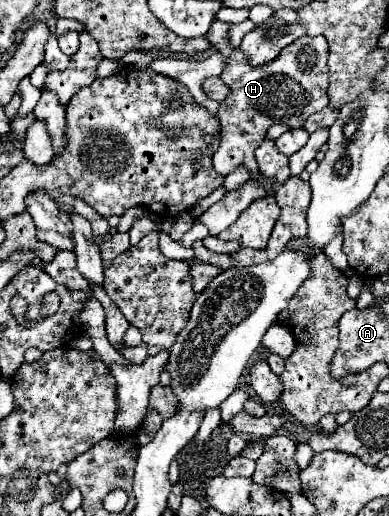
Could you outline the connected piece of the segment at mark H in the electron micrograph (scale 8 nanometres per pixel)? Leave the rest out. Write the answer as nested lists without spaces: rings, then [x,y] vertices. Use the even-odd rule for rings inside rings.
[[[214,19],[206,33],[212,47],[222,51],[226,57],[226,67],[220,79],[232,89],[218,109],[222,143],[212,157],[212,163],[220,175],[232,173],[242,163],[256,173],[258,165],[254,151],[260,147],[272,125],[286,123],[288,127],[302,127],[312,113],[328,105],[328,41],[324,37],[300,37],[284,47],[274,61],[252,67],[248,63],[248,55],[242,55],[240,49],[232,49],[228,43],[228,27],[228,23]]]

